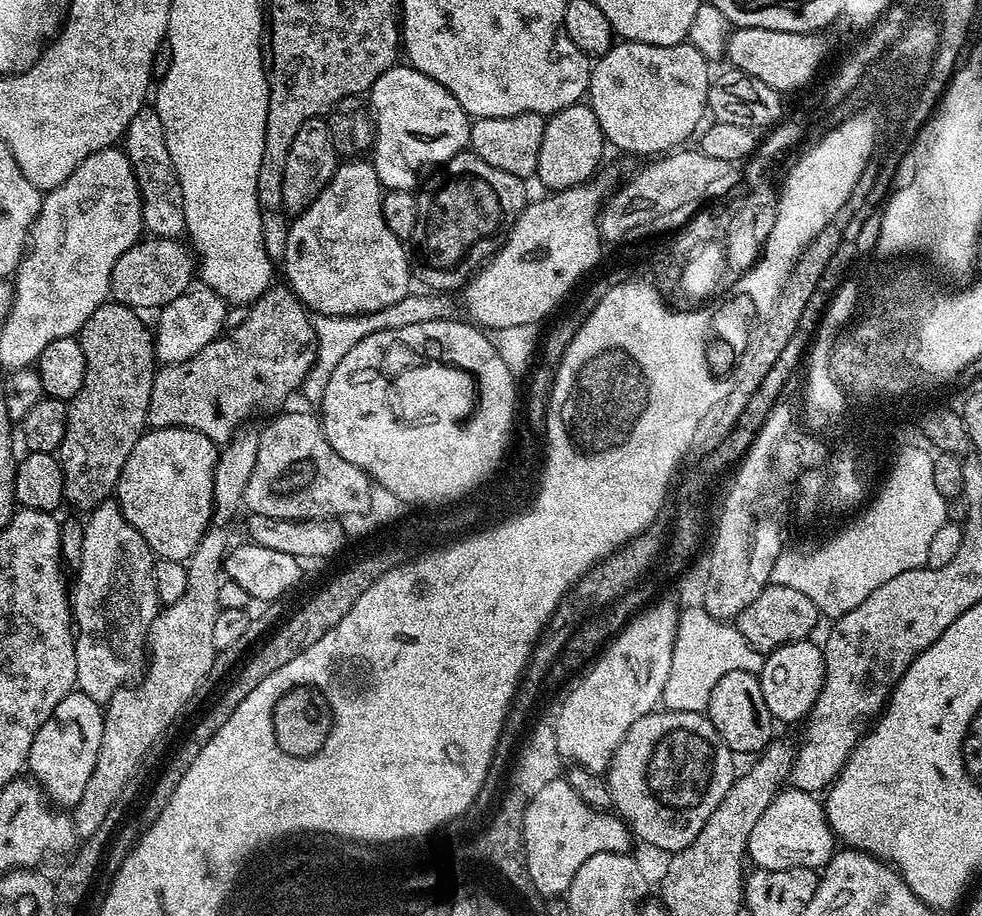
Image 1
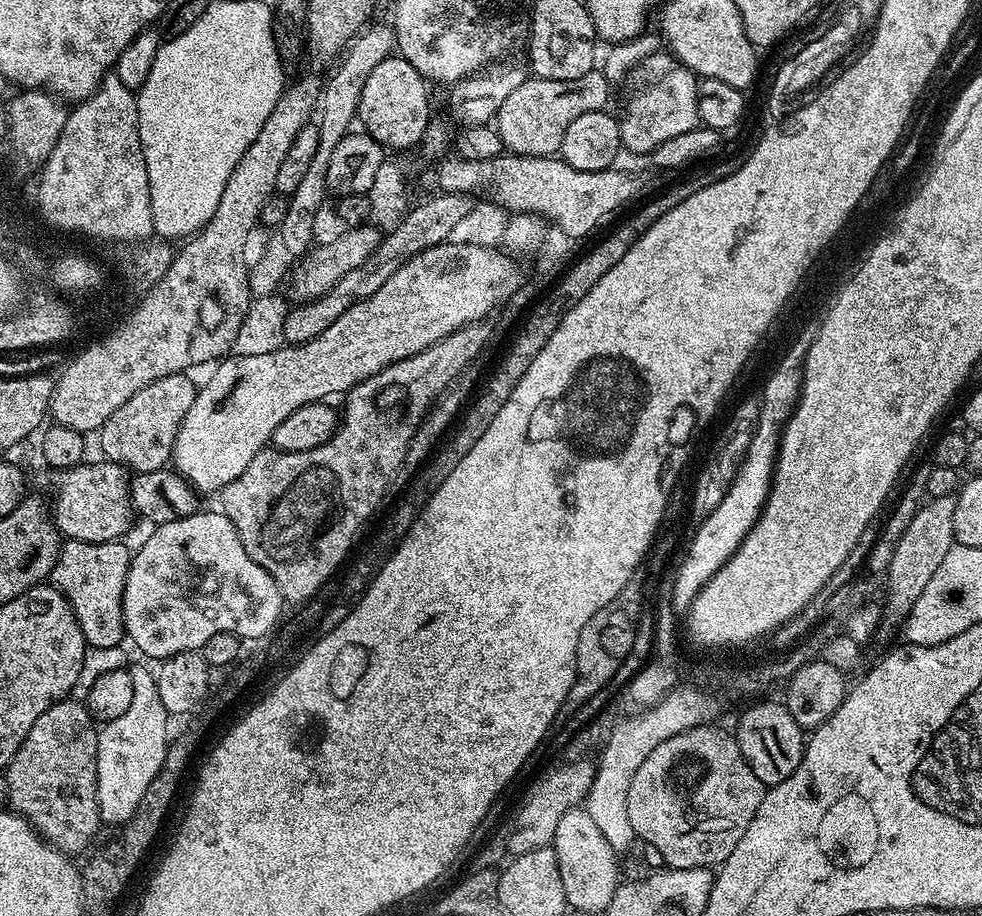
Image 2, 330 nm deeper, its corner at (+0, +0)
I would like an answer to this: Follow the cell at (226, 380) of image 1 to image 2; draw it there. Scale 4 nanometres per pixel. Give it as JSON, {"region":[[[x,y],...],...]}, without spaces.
{"region":[[[184,374],[158,378],[150,386],[142,386],[134,398],[126,398],[98,429],[103,459],[113,460],[136,474],[163,469],[171,461],[176,435],[198,391],[188,378]]]}

